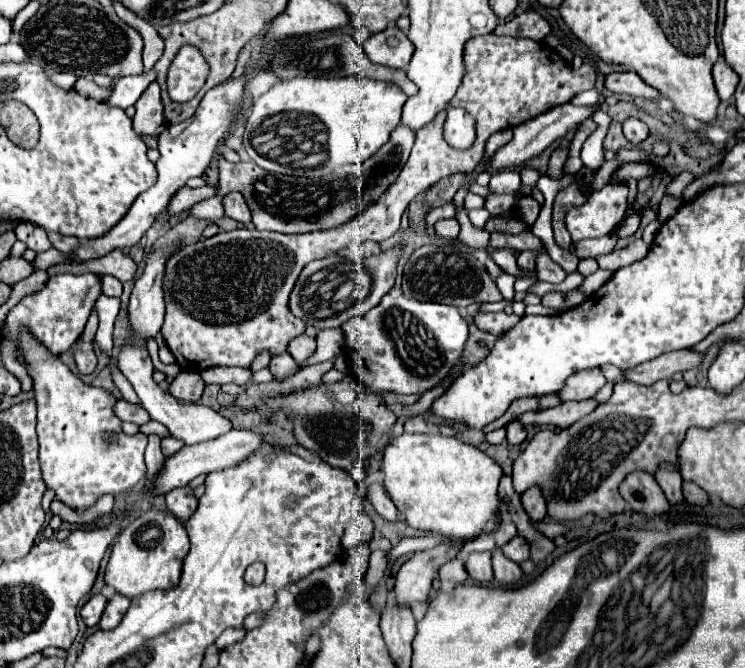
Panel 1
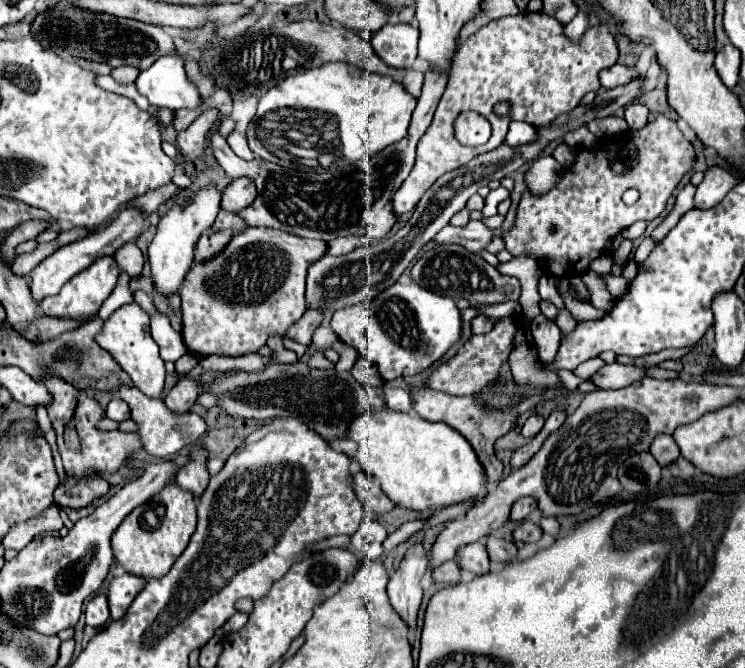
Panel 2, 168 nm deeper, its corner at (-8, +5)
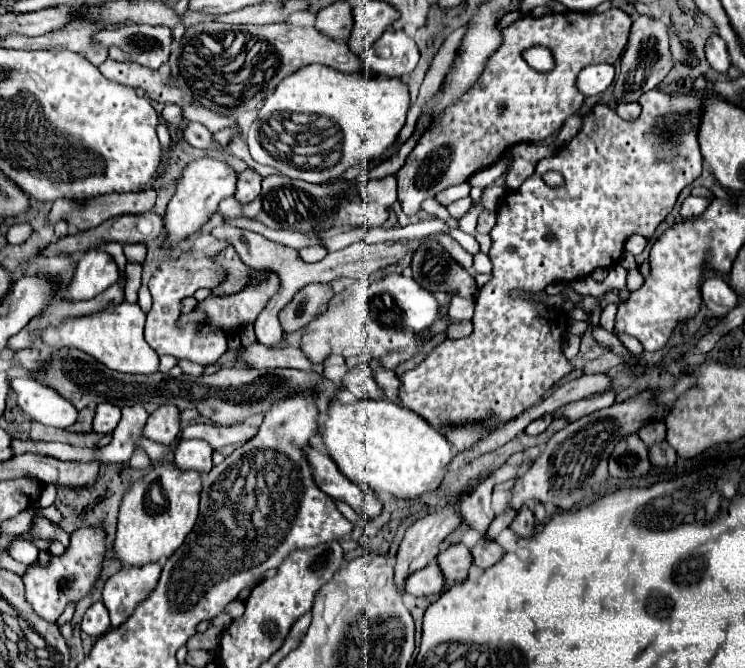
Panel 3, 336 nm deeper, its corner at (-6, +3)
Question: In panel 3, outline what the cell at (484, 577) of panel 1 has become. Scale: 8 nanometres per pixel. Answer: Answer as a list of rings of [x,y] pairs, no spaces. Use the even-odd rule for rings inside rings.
[[[462,543],[450,545],[438,555],[438,565],[448,583],[460,583],[468,577],[468,569],[472,567],[470,549]]]

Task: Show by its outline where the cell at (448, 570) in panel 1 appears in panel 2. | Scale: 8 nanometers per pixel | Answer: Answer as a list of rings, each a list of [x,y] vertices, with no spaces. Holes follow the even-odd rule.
[[[446,561],[432,571],[432,579],[434,583],[444,583],[444,585],[460,583],[460,565],[456,561]]]

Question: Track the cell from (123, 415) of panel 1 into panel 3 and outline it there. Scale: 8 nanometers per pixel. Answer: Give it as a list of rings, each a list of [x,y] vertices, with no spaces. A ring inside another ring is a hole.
[[[102,403],[96,409],[92,429],[96,433],[100,433],[100,435],[106,435],[106,433],[112,433],[116,429],[118,421],[120,421],[120,409],[114,407],[114,405],[110,405],[110,403]]]

